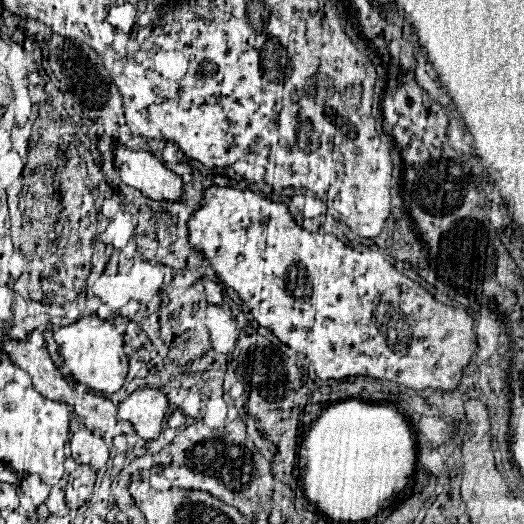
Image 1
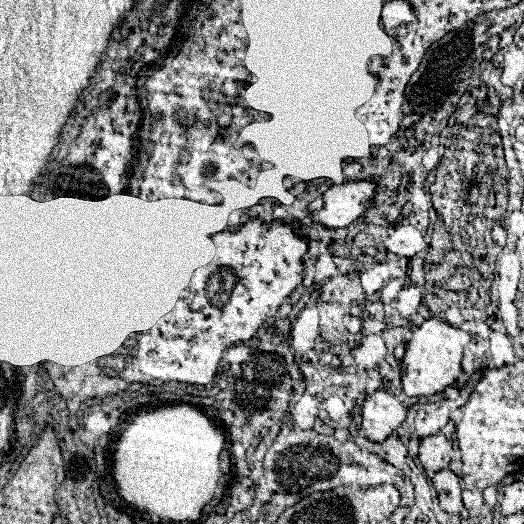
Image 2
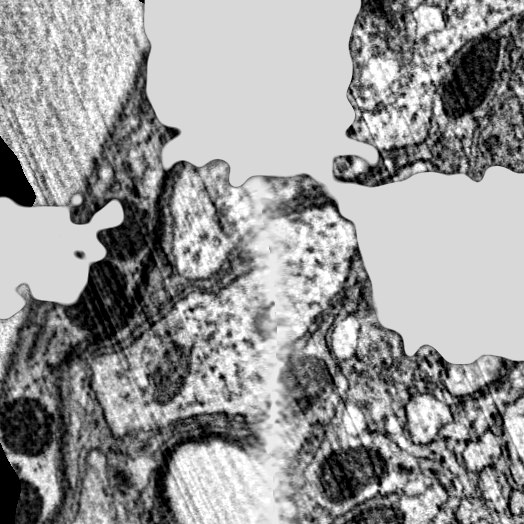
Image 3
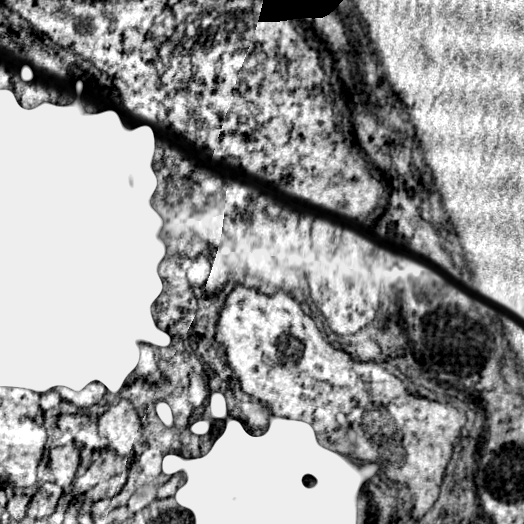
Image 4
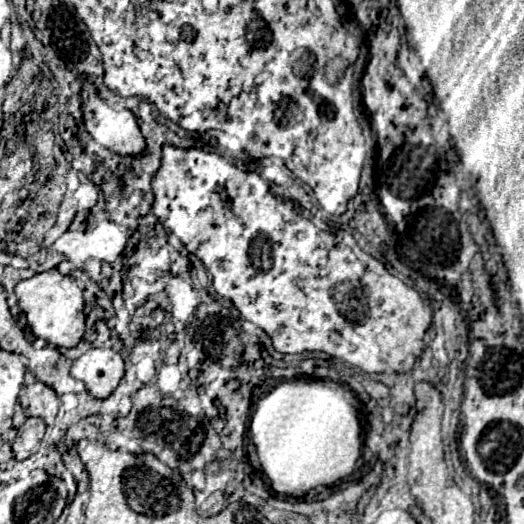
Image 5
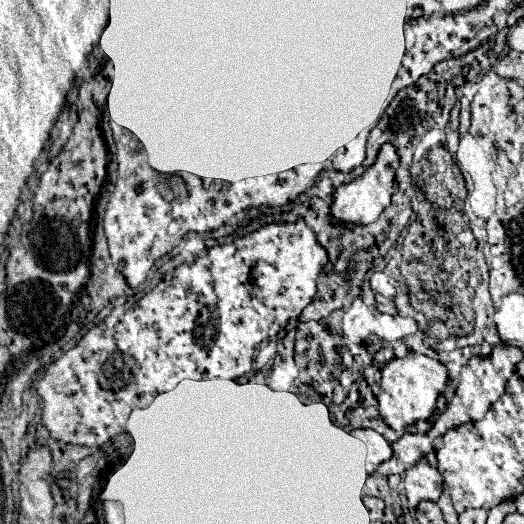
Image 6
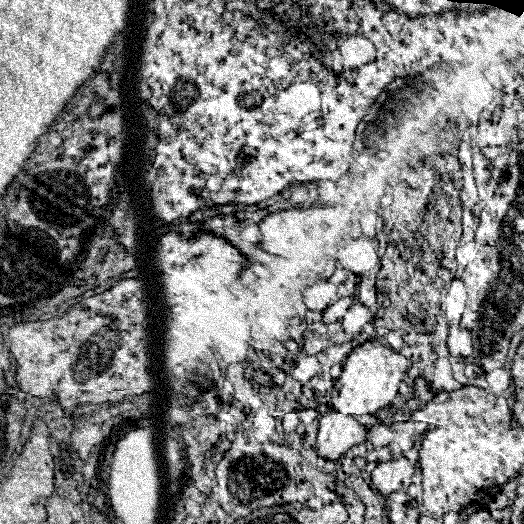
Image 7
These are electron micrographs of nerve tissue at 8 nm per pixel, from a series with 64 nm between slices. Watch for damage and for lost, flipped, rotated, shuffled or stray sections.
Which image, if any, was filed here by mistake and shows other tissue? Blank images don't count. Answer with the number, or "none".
none

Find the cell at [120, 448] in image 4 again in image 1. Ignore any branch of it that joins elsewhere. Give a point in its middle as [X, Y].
[145, 408]

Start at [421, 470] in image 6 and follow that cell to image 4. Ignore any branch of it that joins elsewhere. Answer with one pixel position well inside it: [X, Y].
[64, 460]

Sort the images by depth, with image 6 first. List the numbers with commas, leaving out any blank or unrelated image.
6, 5, 1, 3, 7, 2, 4

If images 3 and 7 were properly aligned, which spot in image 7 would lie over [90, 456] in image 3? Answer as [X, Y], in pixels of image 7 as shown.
[34, 419]

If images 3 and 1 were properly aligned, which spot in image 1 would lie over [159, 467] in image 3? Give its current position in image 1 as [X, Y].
[413, 428]

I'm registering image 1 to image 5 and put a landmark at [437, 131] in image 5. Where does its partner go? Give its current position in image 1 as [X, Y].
[462, 142]

